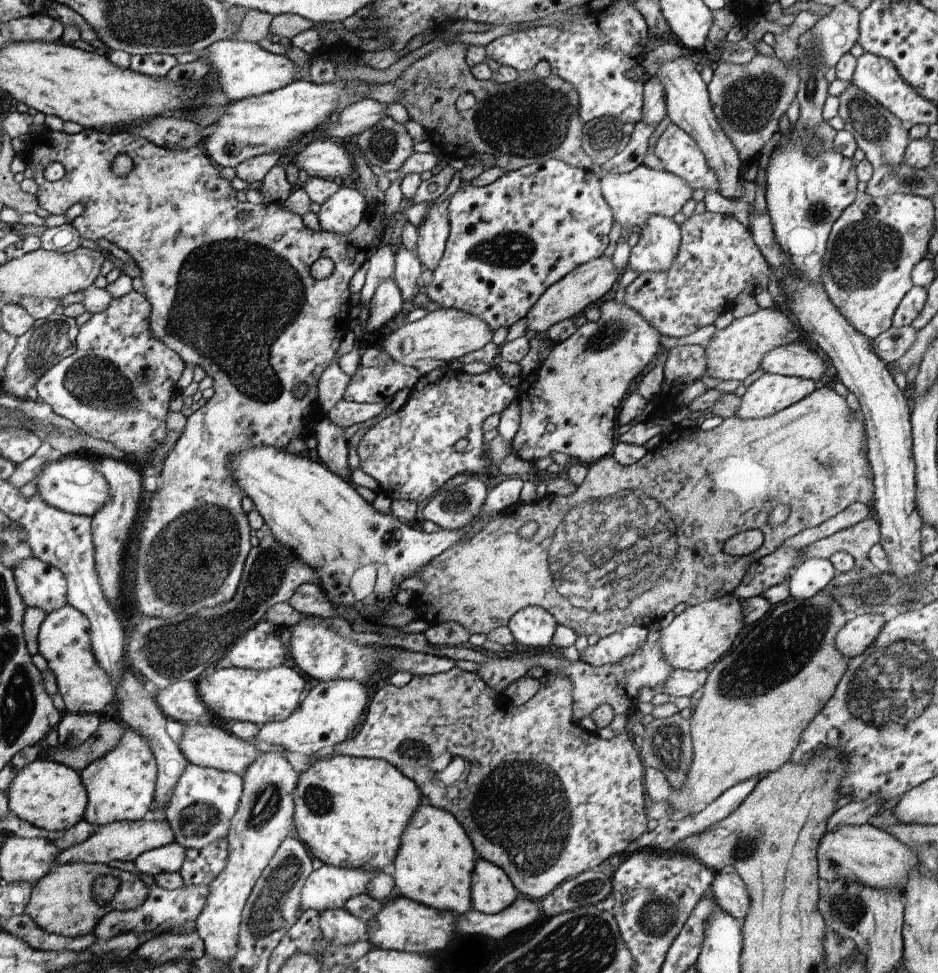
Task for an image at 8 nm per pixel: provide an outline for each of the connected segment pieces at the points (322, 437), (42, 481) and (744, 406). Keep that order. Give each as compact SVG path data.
M322 413L314 435L318 441L314 449L316 457L324 460L332 472L351 477L353 470L348 466L348 445L344 429L332 424L329 417Z
M88 454L63 456L59 461L48 463L36 480L37 494L40 494L43 500L64 512L75 515L94 516L111 499L111 486L107 478L99 471L96 459Z
M766 373L747 388L736 417L756 419L775 415L814 390L816 386L812 379Z

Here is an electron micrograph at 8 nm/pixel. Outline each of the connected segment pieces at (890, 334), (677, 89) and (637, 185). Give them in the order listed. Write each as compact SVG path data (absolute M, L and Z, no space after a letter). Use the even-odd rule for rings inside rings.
M911 325L894 328L890 327L880 336L873 340L874 352L887 364L902 358L912 344L916 344L916 334L918 329L912 328Z
M684 54L675 60L664 60L658 66L655 76L658 76L660 84L664 86L666 92L667 115L671 122L683 128L684 132L695 137L699 147L703 149L704 156L707 157L707 163L711 165L712 170L719 176L720 188L718 194L724 198L737 200L744 195L743 172L744 164L735 148L734 142L725 132L723 126L714 114L712 104L708 98L706 82L700 72L696 70L696 65L690 60L689 54Z
M639 165L631 172L624 174L614 174L613 171L603 172L600 179L603 184L603 194L615 212L615 221L620 222L620 226L622 226L622 237L620 240L623 241L626 241L624 237L626 236L626 232L630 230L630 226L643 227L647 223L647 220L656 214L673 218L674 214L678 214L682 210L682 206L692 198L691 185L686 180L682 180L680 176L674 176L670 172L656 171L646 165Z

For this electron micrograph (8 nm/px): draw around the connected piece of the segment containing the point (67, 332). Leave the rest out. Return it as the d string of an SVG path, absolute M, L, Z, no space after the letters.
M53 313L44 319L35 319L34 326L17 337L16 346L8 356L6 368L4 368L3 390L6 394L14 398L24 400L28 396L28 391L34 388L38 378L50 370L50 364L58 362L62 356L62 351L70 345L75 345L79 333L79 326L75 319Z

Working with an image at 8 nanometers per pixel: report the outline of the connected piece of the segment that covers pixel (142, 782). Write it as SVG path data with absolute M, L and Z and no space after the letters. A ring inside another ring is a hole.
M128 728L113 752L108 752L83 770L83 783L88 789L88 810L84 820L100 828L114 821L136 822L149 817L158 774L158 761L151 745L139 732Z

